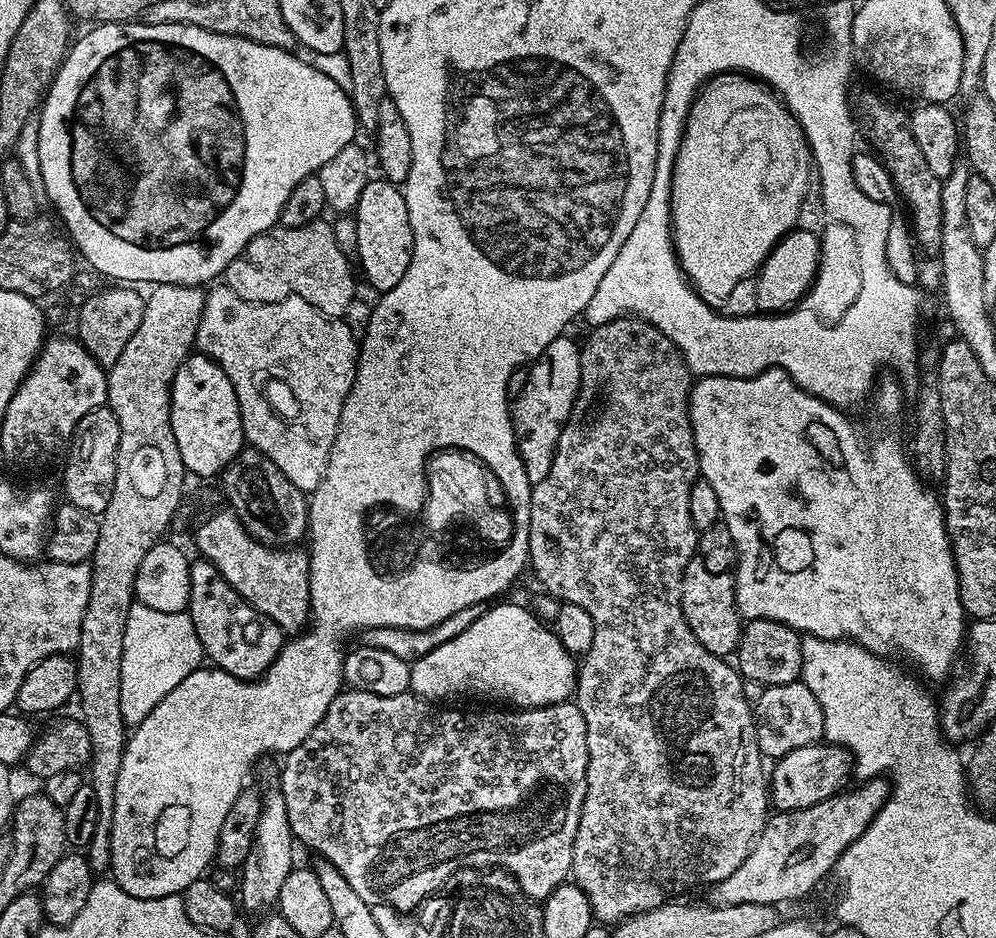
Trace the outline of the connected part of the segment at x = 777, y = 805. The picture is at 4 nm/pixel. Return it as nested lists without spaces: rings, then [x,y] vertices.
[[[827,742],[790,750],[790,754],[779,757],[773,764],[776,765],[770,768],[770,804],[776,812],[802,810],[835,796],[849,783],[848,775],[851,777],[854,772],[851,752]]]

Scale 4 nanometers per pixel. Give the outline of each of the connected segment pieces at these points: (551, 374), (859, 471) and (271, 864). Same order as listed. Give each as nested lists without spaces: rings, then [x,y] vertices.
[[[565,334],[554,338],[544,353],[532,361],[528,368],[526,390],[522,390],[522,394],[518,394],[518,398],[510,404],[518,454],[522,458],[522,466],[526,466],[526,478],[530,478],[532,485],[542,482],[542,478],[550,474],[558,438],[571,420],[572,407],[578,398],[581,345],[575,344],[570,336]]]
[[[770,368],[766,372],[759,372],[757,376],[701,376],[693,383],[692,392],[688,395],[688,417],[692,423],[692,433],[694,434],[694,446],[696,454],[700,458],[700,476],[710,482],[710,486],[714,486],[714,494],[718,494],[718,506],[722,522],[729,528],[730,537],[733,539],[733,546],[736,547],[736,563],[734,567],[734,579],[736,581],[736,608],[739,610],[741,617],[745,621],[749,620],[773,620],[774,622],[782,622],[786,626],[790,626],[795,632],[804,636],[813,636],[814,638],[822,638],[823,640],[850,640],[854,644],[861,644],[866,650],[873,652],[875,656],[883,656],[885,658],[897,658],[901,656],[905,660],[905,665],[911,666],[913,669],[920,668],[919,675],[925,681],[941,680],[947,681],[953,675],[952,663],[956,660],[956,655],[961,655],[962,649],[966,644],[966,613],[962,606],[962,598],[960,597],[960,583],[958,582],[958,570],[956,569],[956,559],[952,553],[952,543],[948,537],[948,526],[944,522],[944,505],[941,497],[936,496],[932,492],[927,492],[925,481],[921,480],[917,475],[916,469],[910,459],[909,453],[900,445],[900,440],[896,436],[876,436],[869,442],[862,433],[856,432],[856,428],[852,425],[852,420],[847,411],[835,408],[832,404],[828,404],[825,400],[819,400],[818,397],[812,396],[809,392],[804,392],[797,388],[796,383],[785,374],[780,368]]]
[[[272,786],[268,793],[263,793],[260,802],[256,843],[252,853],[246,858],[244,867],[238,872],[238,904],[243,911],[245,908],[248,912],[264,914],[271,909],[268,907],[276,904],[282,885],[286,883],[286,877],[294,867],[292,844],[294,845],[294,837],[290,830],[290,822],[286,818],[286,802],[279,787]]]

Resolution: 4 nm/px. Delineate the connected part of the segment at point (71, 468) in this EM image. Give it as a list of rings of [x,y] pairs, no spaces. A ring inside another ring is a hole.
[[[96,408],[82,422],[78,422],[76,433],[66,449],[68,465],[64,468],[64,492],[67,503],[78,506],[84,512],[99,514],[110,506],[110,494],[114,494],[114,474],[118,458],[120,427],[112,409]]]

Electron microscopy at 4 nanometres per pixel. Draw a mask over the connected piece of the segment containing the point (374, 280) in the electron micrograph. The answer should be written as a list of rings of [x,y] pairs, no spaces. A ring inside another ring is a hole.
[[[369,179],[362,190],[362,198],[358,198],[354,215],[358,226],[358,267],[364,271],[376,294],[389,292],[402,282],[402,274],[406,274],[406,266],[410,266],[412,257],[410,214],[406,210],[404,193],[386,179]]]

